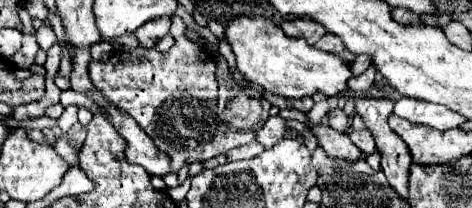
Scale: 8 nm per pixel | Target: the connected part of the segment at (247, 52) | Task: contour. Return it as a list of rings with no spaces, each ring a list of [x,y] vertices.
[[[236,17],[226,27],[226,41],[236,55],[238,71],[268,93],[288,99],[302,99],[312,97],[316,91],[324,93],[326,97],[344,95],[348,91],[348,79],[352,77],[348,61],[332,53],[324,53],[308,45],[304,39],[292,39],[284,35],[284,31],[280,31],[280,27],[270,19]]]

